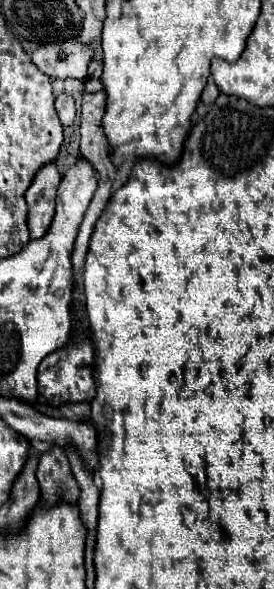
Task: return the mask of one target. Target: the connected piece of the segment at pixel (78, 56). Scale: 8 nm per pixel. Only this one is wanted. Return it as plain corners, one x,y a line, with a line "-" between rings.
76,36
64,42
40,44
32,50
30,58
50,78
76,78
86,82
94,50
82,42
80,36

